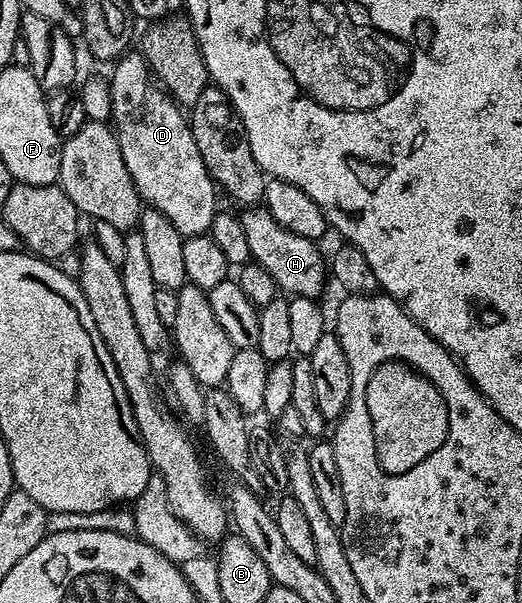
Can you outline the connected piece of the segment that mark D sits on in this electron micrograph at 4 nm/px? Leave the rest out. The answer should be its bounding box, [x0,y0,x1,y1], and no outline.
[108,52,218,237]

